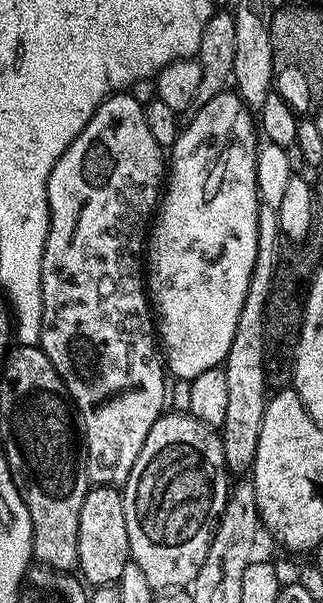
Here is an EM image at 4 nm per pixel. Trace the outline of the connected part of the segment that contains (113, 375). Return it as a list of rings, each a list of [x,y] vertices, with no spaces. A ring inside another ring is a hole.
[[[117,94],[103,100],[98,110],[86,122],[82,134],[54,162],[48,179],[48,205],[50,206],[50,230],[42,254],[42,334],[38,347],[50,358],[54,370],[62,378],[66,390],[72,395],[72,403],[78,413],[84,434],[84,446],[88,454],[88,483],[102,488],[120,488],[130,478],[138,454],[142,454],[142,442],[150,434],[150,426],[166,408],[166,364],[158,347],[158,332],[154,327],[154,312],[150,307],[150,297],[146,291],[146,237],[150,232],[150,221],[158,208],[162,196],[162,185],[166,180],[166,152],[154,142],[146,126],[144,105],[139,104],[129,94]]]

